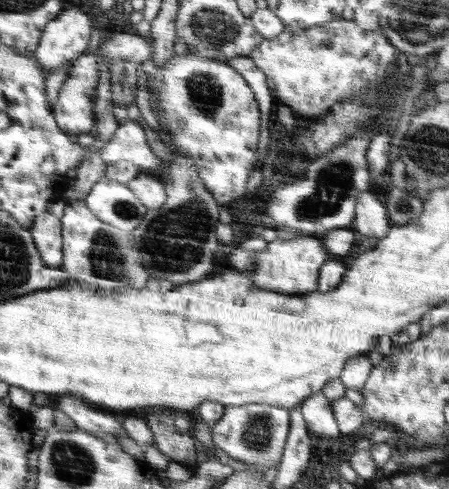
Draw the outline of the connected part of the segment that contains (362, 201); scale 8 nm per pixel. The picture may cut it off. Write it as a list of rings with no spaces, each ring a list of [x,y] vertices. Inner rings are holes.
[[[370,190],[358,194],[351,227],[358,234],[359,240],[369,237],[380,240],[386,236],[391,226],[382,196],[377,196]]]

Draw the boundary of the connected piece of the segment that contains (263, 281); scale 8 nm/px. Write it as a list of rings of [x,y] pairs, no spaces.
[[[306,235],[290,240],[276,238],[268,242],[267,247],[256,253],[258,266],[254,268],[256,280],[252,286],[266,293],[274,292],[284,295],[305,295],[318,291],[321,266],[330,258],[328,250],[319,236]]]

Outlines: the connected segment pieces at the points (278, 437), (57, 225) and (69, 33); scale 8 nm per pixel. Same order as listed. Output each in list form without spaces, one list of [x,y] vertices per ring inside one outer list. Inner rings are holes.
[[[270,404],[225,406],[222,417],[210,426],[212,443],[230,458],[254,465],[262,471],[275,469],[280,462],[290,431],[289,409]]]
[[[46,212],[30,227],[34,242],[46,266],[60,267],[64,260],[64,237],[61,219]]]
[[[78,5],[66,8],[60,17],[50,21],[34,50],[42,73],[49,76],[57,66],[72,64],[82,56],[90,40],[90,28],[90,16]]]

